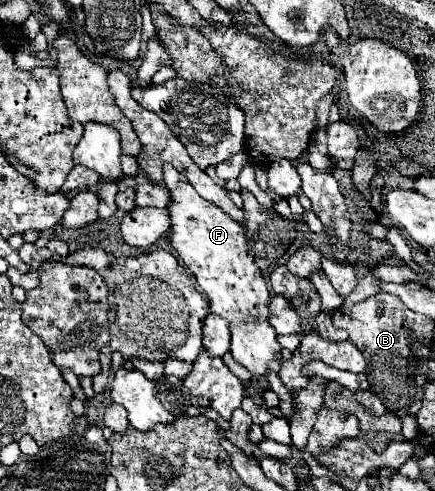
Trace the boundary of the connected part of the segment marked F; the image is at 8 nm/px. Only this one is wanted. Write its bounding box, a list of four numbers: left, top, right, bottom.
[163,164,281,378]

